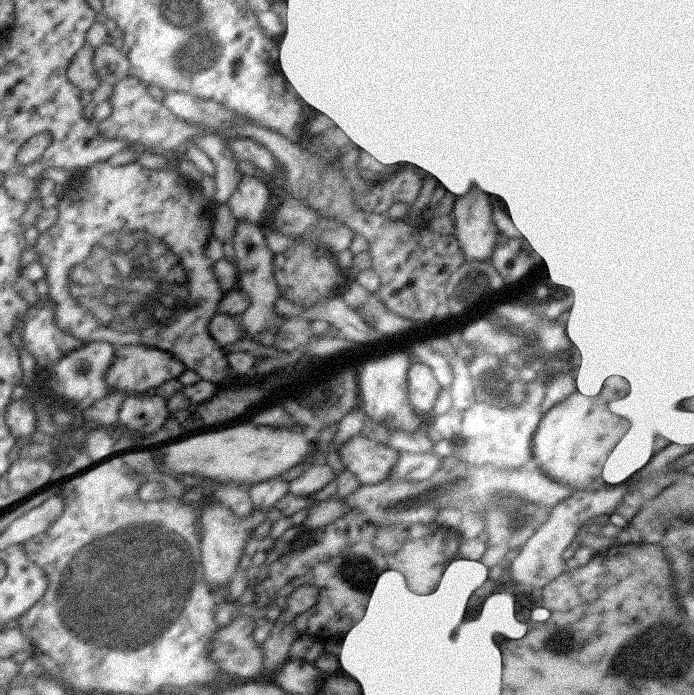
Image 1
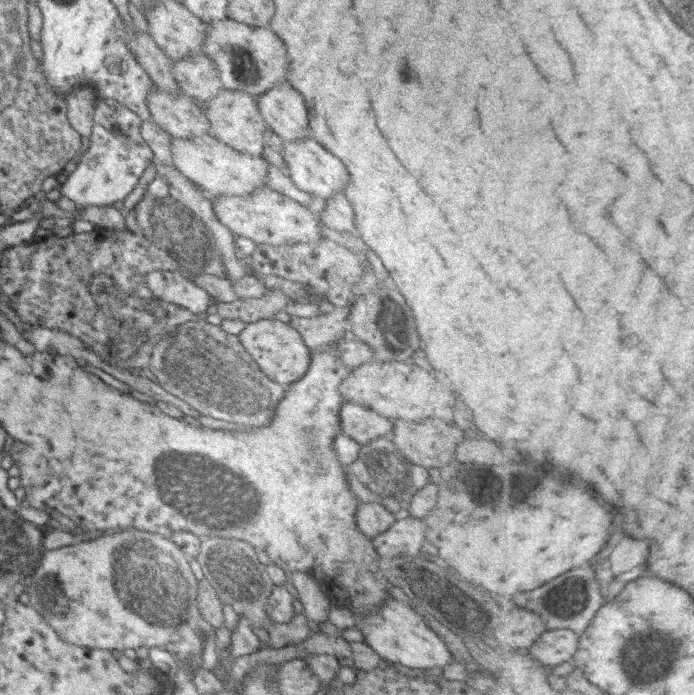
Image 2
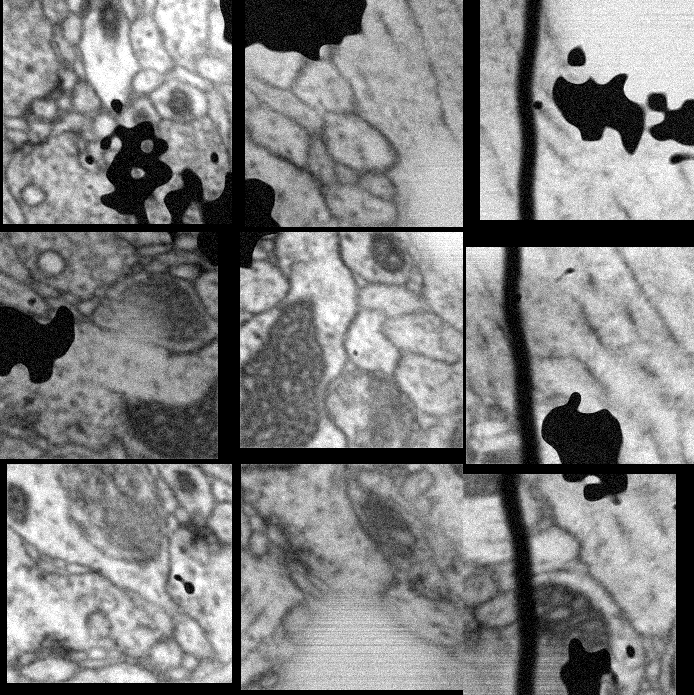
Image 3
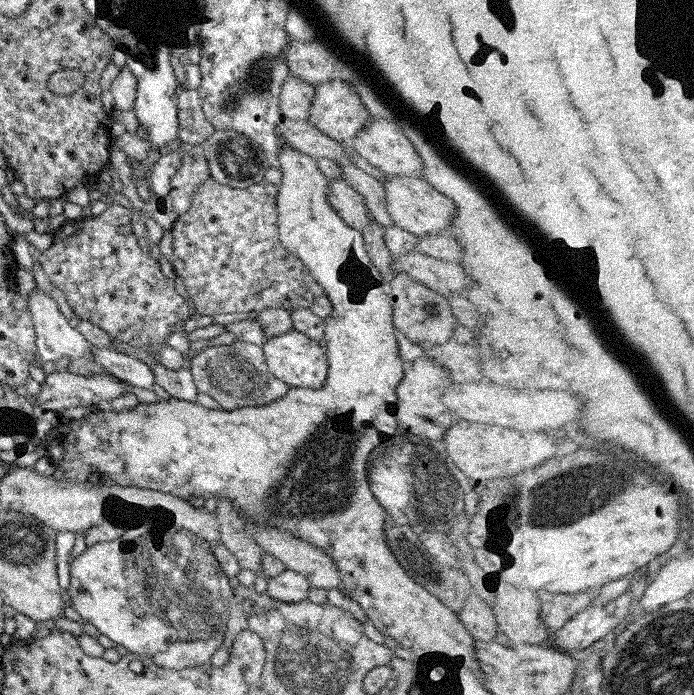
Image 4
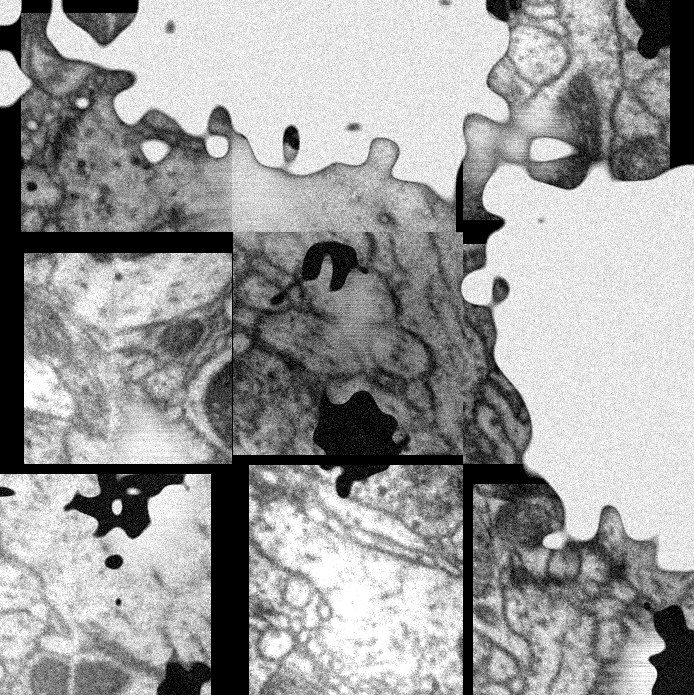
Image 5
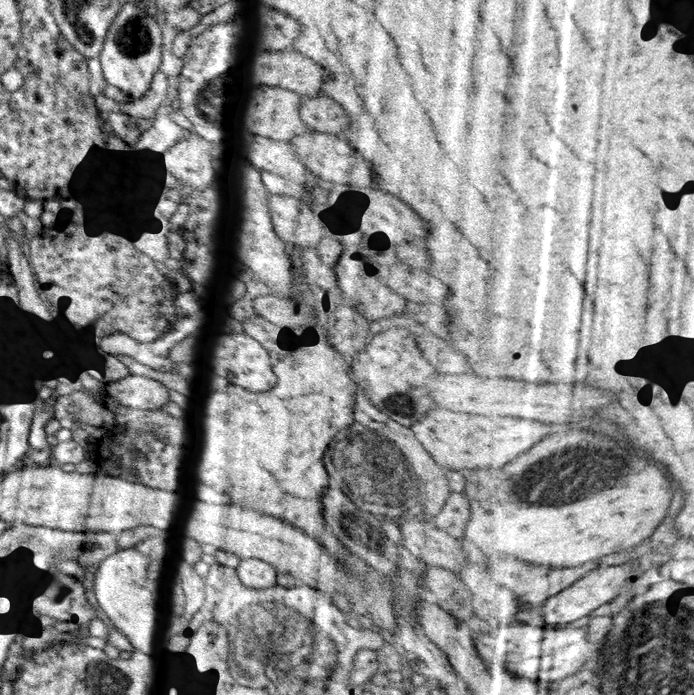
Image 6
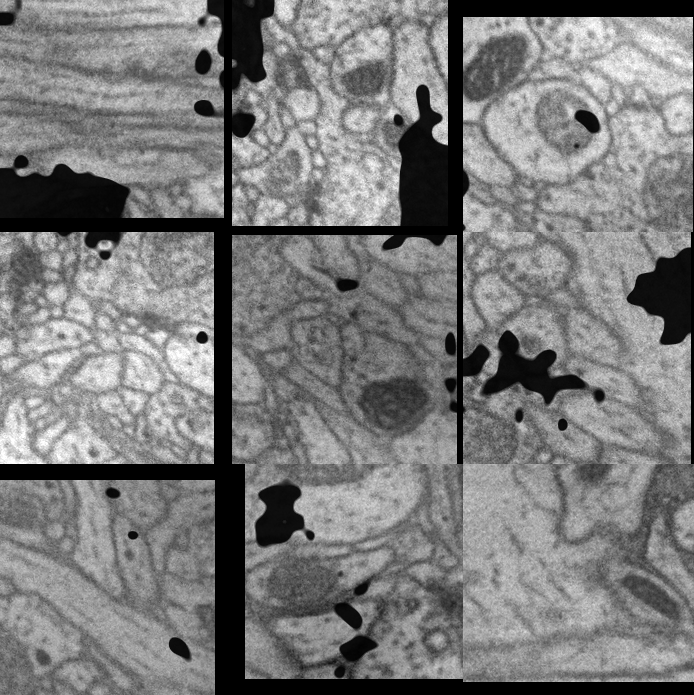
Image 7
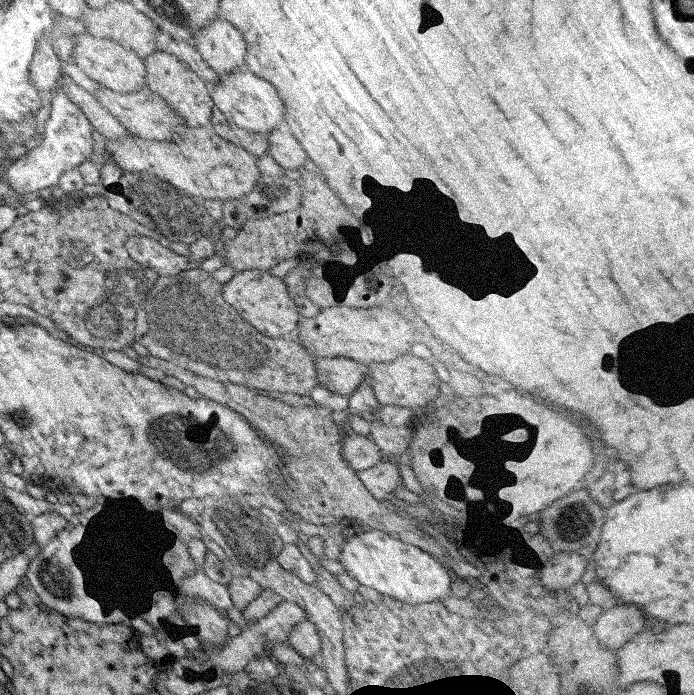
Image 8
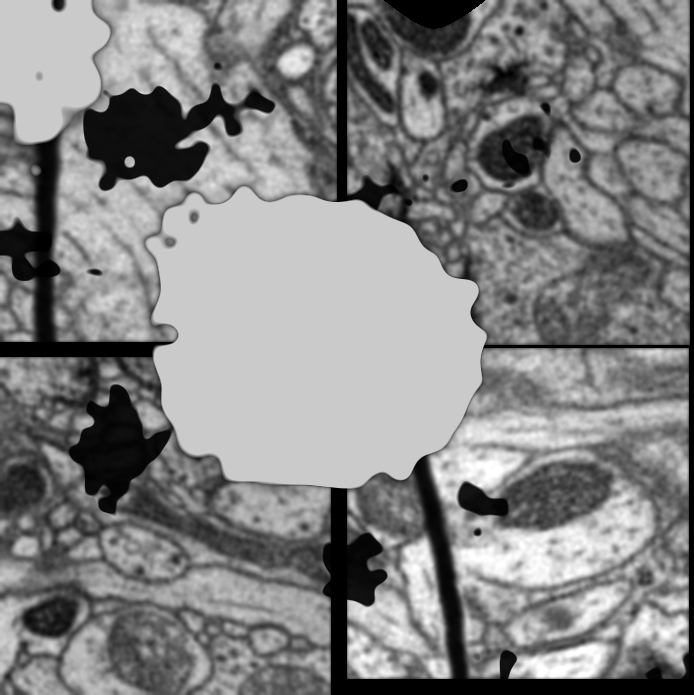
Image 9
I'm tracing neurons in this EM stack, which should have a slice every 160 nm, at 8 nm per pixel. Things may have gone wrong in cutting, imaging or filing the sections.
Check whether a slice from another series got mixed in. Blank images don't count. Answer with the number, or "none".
1

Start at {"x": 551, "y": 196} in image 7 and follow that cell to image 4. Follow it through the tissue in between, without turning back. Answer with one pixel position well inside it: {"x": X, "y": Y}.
{"x": 315, "y": 656}

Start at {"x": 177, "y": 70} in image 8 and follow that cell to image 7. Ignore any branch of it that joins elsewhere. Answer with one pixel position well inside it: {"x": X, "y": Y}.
{"x": 535, "y": 334}

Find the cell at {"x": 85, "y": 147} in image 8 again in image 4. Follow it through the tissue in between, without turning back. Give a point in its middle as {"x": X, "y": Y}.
{"x": 148, "y": 50}

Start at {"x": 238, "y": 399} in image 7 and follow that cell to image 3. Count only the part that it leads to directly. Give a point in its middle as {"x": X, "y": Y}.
{"x": 253, "y": 286}

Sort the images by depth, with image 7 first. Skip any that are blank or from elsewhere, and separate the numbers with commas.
7, 9, 6, 4, 3, 5, 2, 8

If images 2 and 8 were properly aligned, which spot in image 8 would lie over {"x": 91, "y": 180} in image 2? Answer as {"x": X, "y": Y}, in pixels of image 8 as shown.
{"x": 55, "y": 154}

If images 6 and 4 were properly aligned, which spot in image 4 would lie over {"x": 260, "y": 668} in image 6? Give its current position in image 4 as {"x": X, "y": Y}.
{"x": 287, "y": 678}

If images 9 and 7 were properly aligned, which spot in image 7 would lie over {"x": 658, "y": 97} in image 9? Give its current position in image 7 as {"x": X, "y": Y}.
{"x": 525, "y": 276}

